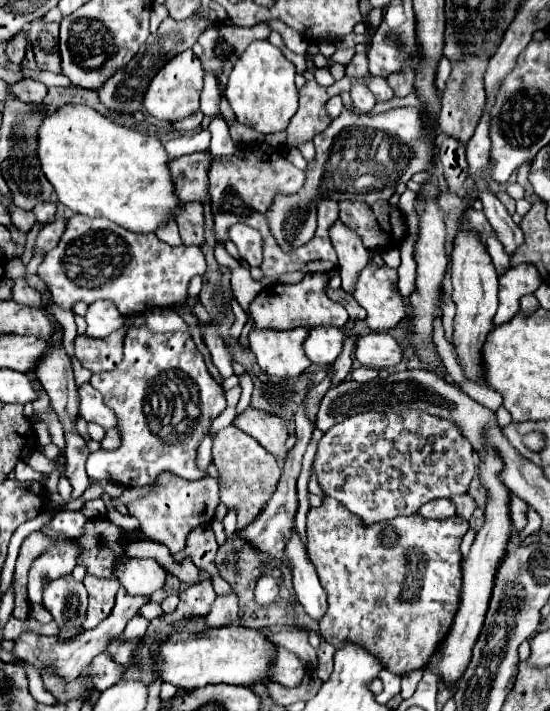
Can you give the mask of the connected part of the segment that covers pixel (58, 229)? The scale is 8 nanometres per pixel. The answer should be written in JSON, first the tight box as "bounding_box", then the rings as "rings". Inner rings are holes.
{"bounding_box":[36,217,66,251],"rings":[[[58,217],[56,221],[44,225],[38,233],[38,239],[36,239],[36,251],[42,249],[42,251],[50,251],[54,245],[58,245],[58,239],[62,237],[62,231],[66,231],[66,217]]]}

